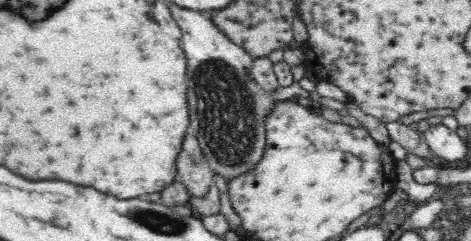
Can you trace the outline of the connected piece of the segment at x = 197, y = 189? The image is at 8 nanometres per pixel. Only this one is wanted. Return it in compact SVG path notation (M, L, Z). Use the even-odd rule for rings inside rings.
M185 132L177 154L177 178L187 187L190 195L202 195L214 181L214 172L199 139L189 132Z

